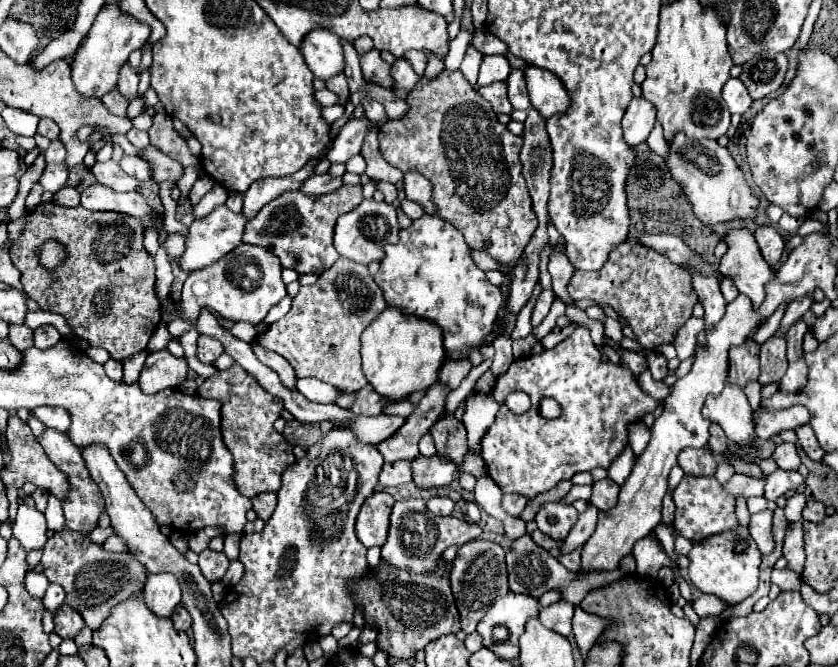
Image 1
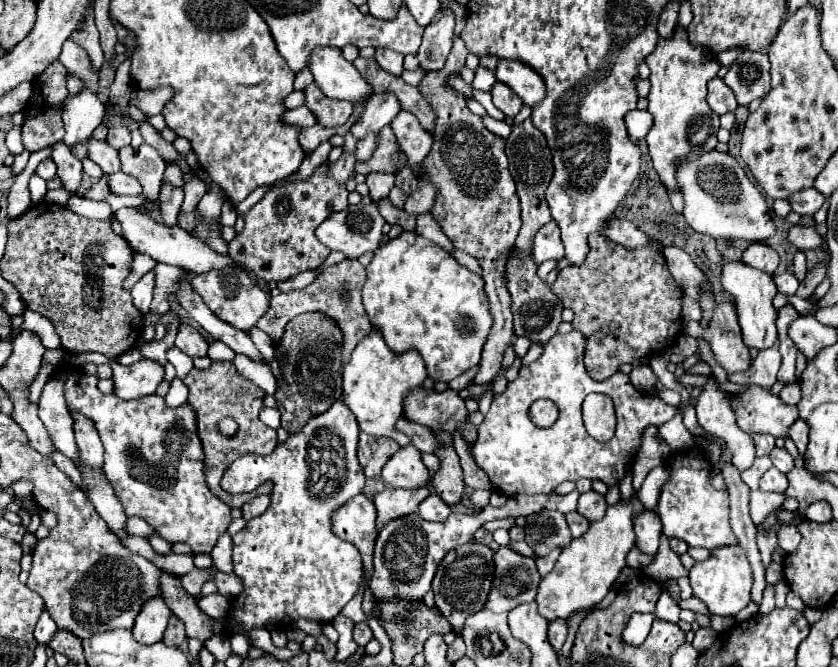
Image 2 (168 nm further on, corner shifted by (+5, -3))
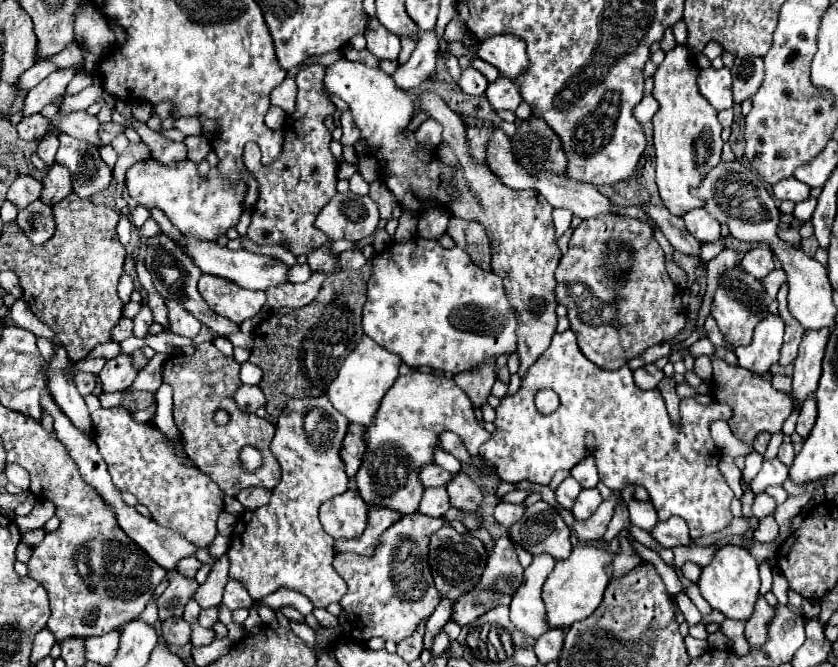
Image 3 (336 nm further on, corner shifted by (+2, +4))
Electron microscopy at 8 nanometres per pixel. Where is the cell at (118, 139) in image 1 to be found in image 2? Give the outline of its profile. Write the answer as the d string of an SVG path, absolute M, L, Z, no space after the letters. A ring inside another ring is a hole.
M146 143L140 145L138 149L132 149L128 145L118 151L118 159L120 171L136 177L144 187L146 201L156 203L162 185L162 175L166 169L166 161L158 155L158 151Z

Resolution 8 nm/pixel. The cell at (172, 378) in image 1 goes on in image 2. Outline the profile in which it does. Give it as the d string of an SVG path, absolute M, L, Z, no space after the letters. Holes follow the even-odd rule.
M142 359L134 365L122 365L112 361L112 381L114 381L114 395L120 399L140 399L152 395L156 387L162 383L164 367L156 361Z

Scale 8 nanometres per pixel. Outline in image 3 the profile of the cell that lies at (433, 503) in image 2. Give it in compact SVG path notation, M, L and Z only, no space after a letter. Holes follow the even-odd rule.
M425 488L423 492L423 498L421 498L421 504L419 504L419 510L427 516L433 516L433 518L441 518L445 516L445 512L451 508L449 504L449 496L445 492L445 488Z

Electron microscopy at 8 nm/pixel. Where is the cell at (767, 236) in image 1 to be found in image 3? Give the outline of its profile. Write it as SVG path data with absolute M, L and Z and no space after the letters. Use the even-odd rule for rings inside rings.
M759 246L759 248L751 248L743 260L741 266L745 272L749 272L755 278L765 278L773 268L775 268L775 256L767 246Z

